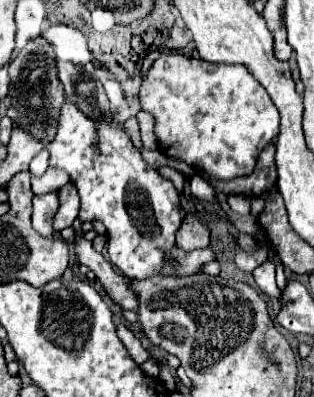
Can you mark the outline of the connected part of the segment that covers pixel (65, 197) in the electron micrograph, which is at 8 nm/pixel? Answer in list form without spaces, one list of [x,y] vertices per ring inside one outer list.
[[[68,183],[60,189],[60,207],[54,219],[54,231],[62,231],[64,227],[70,227],[80,211],[80,199],[74,183]]]

